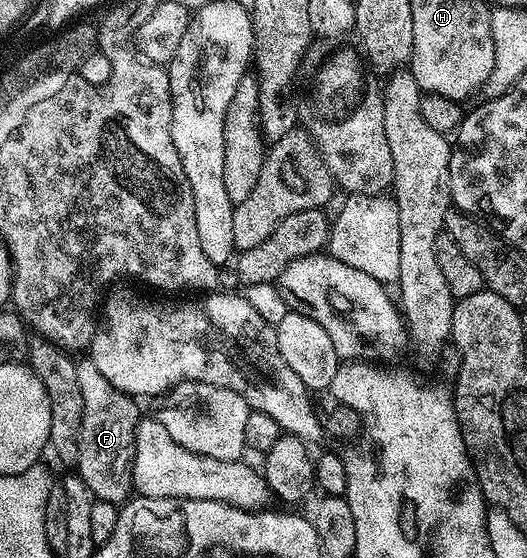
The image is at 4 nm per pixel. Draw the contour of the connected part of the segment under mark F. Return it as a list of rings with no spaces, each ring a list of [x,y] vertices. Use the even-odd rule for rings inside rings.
[[[91,361],[77,362],[78,385],[82,388],[82,429],[80,430],[80,480],[102,501],[120,505],[133,494],[132,453],[136,446],[137,400],[120,391]]]

